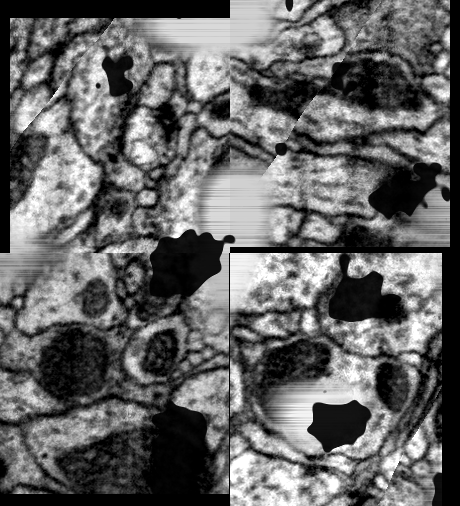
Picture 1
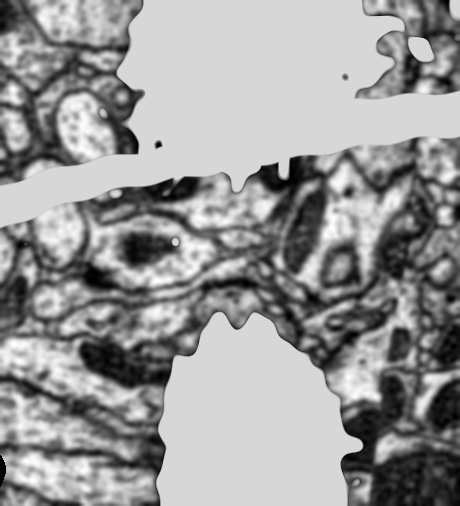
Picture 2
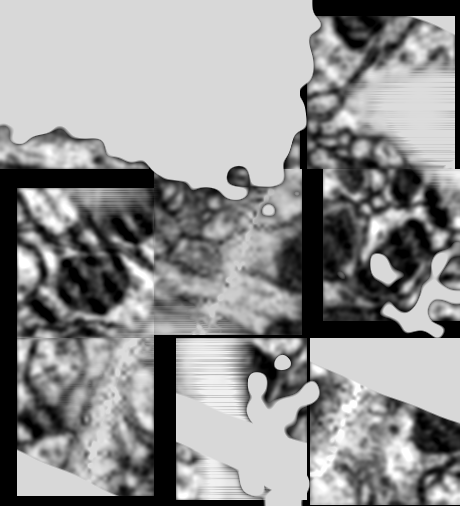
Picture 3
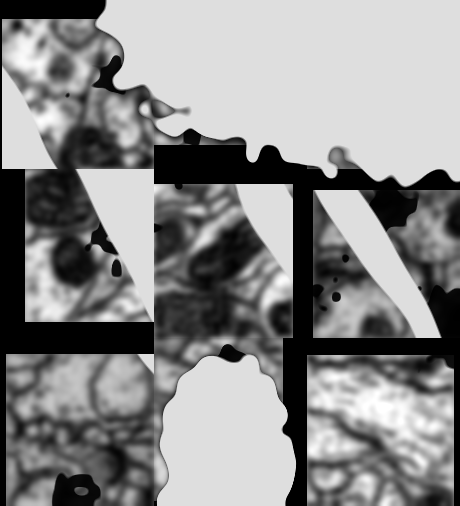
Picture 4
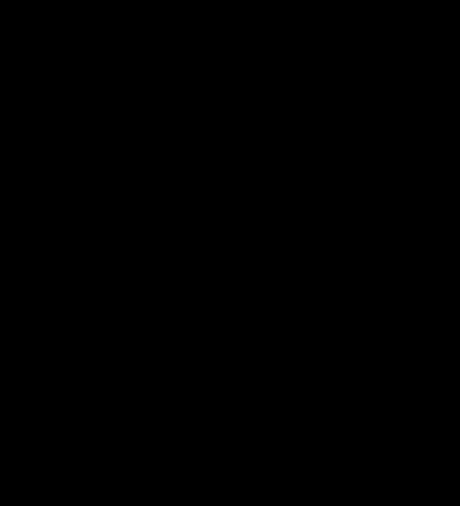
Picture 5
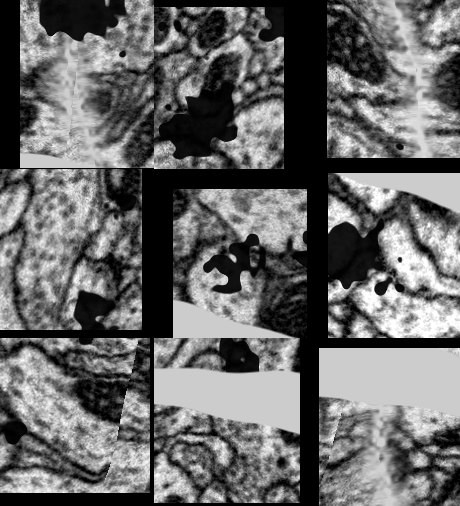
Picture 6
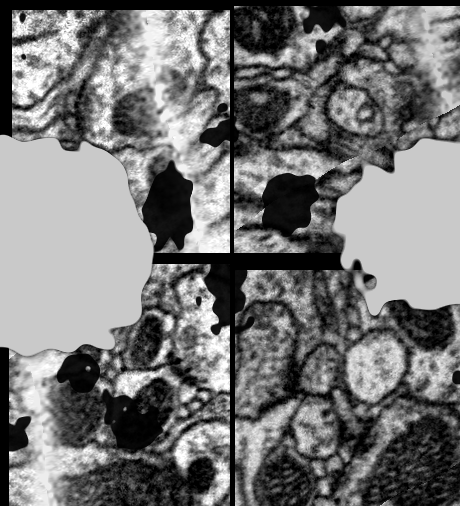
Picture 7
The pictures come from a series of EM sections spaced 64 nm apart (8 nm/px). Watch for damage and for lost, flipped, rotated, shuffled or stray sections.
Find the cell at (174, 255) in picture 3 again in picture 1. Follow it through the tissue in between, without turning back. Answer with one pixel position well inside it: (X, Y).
(443, 91)

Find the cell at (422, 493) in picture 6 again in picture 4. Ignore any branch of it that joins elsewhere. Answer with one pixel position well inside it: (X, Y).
(223, 338)

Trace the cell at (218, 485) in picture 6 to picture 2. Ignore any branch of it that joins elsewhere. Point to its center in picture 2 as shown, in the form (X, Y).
(426, 343)

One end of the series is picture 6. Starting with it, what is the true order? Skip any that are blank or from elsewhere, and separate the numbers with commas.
6, 1, 2, 7, 3, 4

